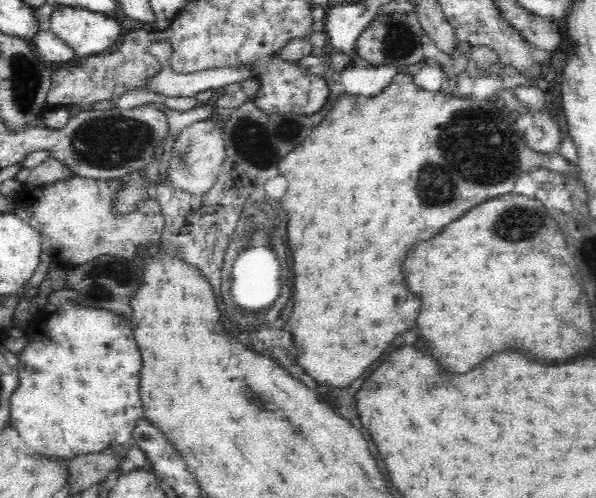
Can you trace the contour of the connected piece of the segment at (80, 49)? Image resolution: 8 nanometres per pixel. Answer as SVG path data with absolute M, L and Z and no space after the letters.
M56 4L48 30L74 49L76 55L94 57L102 55L122 38L120 26L110 15Z

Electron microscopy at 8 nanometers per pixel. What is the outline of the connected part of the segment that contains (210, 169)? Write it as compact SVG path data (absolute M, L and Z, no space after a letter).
M210 117L193 122L182 129L174 140L173 155L165 176L171 185L192 196L204 196L216 182L219 168L227 156L227 147L222 134L223 118Z

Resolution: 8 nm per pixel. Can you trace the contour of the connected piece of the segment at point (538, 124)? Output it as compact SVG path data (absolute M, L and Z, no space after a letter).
M548 109L534 110L533 122L522 136L526 147L538 155L555 153L560 148L560 130Z

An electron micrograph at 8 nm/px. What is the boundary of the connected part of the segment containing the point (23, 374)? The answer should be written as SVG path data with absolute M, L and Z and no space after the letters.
M70 289L58 290L49 294L48 303L41 312L41 326L44 328L42 336L45 336L42 337L42 340L44 342L38 342L38 334L32 334L32 340L36 338L34 344L30 348L16 353L20 358L20 368L18 368L20 384L18 384L18 390L10 398L10 422L13 424L12 427L18 430L22 440L42 455L56 455L56 457L64 457L66 460L72 459L78 453L100 452L108 447L119 448L124 444L131 443L133 428L136 428L138 420L144 417L142 399L140 398L140 376L138 376L142 370L142 356L140 356L140 350L134 340L134 330L130 328L130 324L124 318L120 318L110 311L75 306L71 300L74 295L76 295L75 290Z

